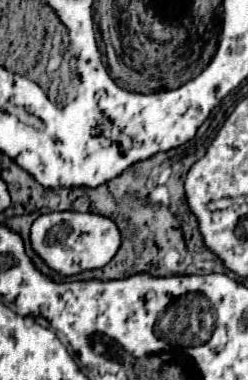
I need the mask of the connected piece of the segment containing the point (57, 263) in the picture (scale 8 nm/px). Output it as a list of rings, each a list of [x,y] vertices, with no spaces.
[[[57,211],[35,219],[31,225],[31,247],[47,263],[49,269],[63,277],[79,275],[81,271],[99,269],[107,265],[121,245],[117,225],[103,215]]]

